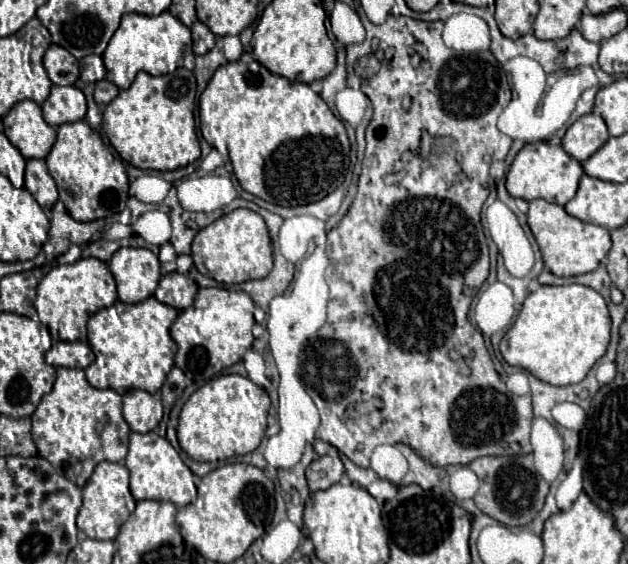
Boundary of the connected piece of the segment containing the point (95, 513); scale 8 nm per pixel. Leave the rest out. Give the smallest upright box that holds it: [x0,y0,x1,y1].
[77,461,136,539]

